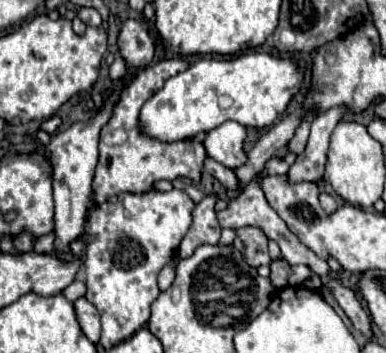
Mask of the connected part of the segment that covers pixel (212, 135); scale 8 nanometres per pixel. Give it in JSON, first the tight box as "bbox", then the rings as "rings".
{"bbox":[205,121,247,169],"rings":[[[225,121],[217,129],[211,129],[205,139],[205,151],[209,157],[219,161],[221,165],[229,169],[237,169],[247,161],[247,155],[243,153],[243,141],[245,141],[245,127],[237,121]]]}

